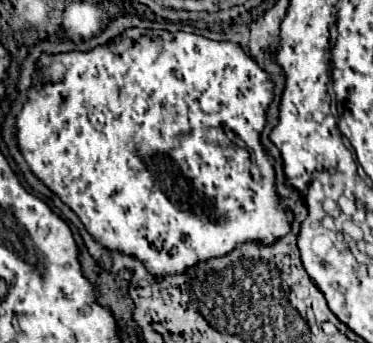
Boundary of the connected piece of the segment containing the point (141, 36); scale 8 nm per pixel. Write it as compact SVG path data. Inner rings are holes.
M127 28L121 36L109 40L103 46L97 46L89 52L63 52L63 54L41 54L35 62L35 72L31 76L31 86L27 100L17 116L17 146L29 164L31 172L53 192L57 194L83 222L85 230L107 250L117 250L125 256L137 258L149 274L157 280L173 274L187 272L199 262L209 258L225 256L229 250L235 250L239 244L257 242L273 244L277 238L289 234L293 224L293 212L281 204L281 198L275 188L275 172L271 156L261 144L261 132L267 122L267 108L275 98L275 84L269 74L233 42L217 42L189 32L167 32L167 30L147 30L147 28ZM251 150L255 150L253 160L259 166L259 174L251 174ZM169 158L179 168L179 174L169 174Z

